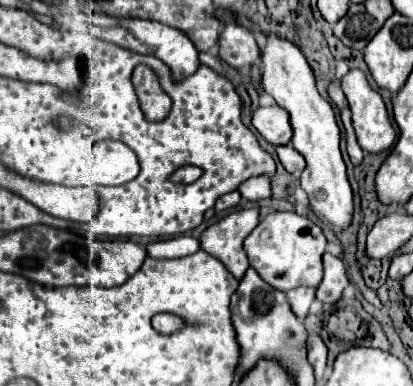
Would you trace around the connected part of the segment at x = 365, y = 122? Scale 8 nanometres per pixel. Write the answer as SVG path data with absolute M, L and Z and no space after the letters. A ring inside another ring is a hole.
M351 69L341 79L341 89L343 89L343 93L349 101L349 109L351 109L351 115L353 115L353 127L355 127L357 141L359 141L361 149L367 151L367 153L381 153L381 151L389 149L395 141L395 129L391 127L391 121L387 117L387 109L385 109L381 95L375 89L371 89L365 73L359 71L359 69Z

